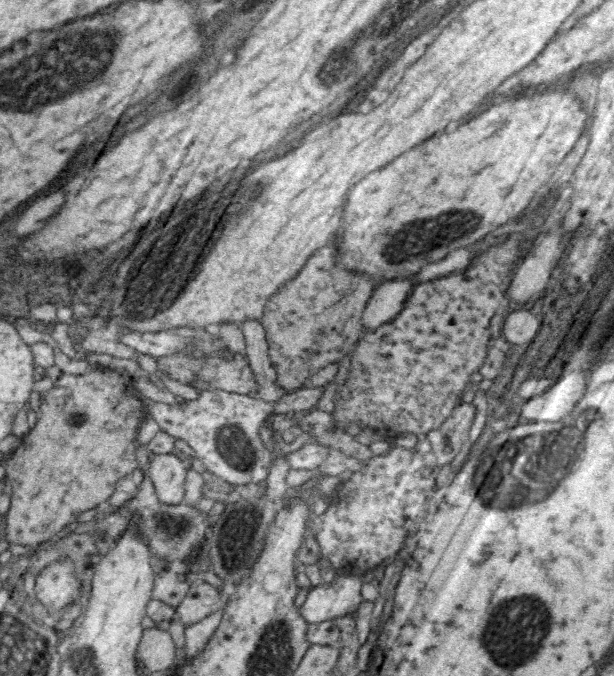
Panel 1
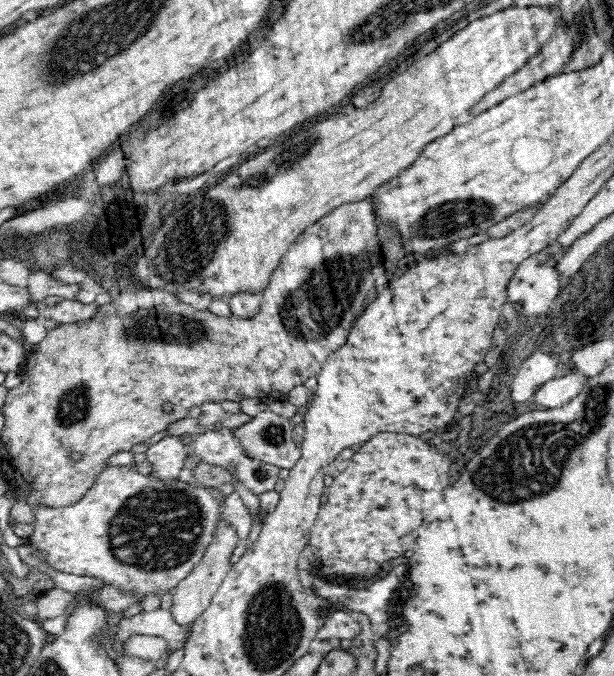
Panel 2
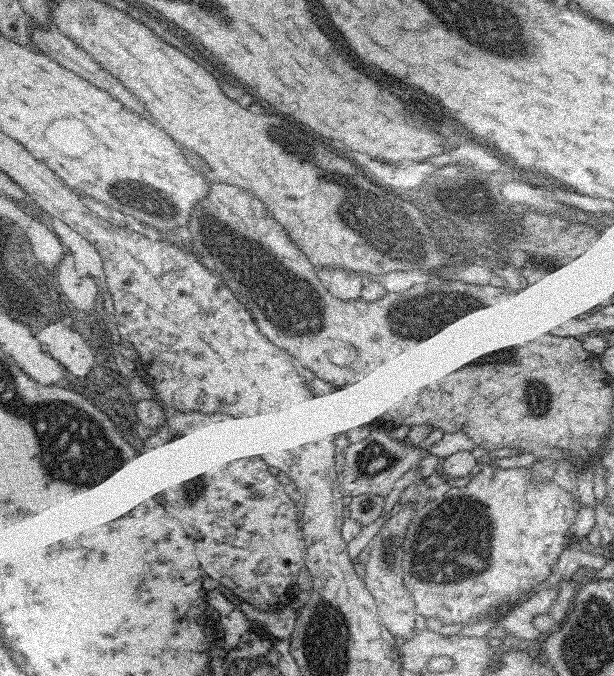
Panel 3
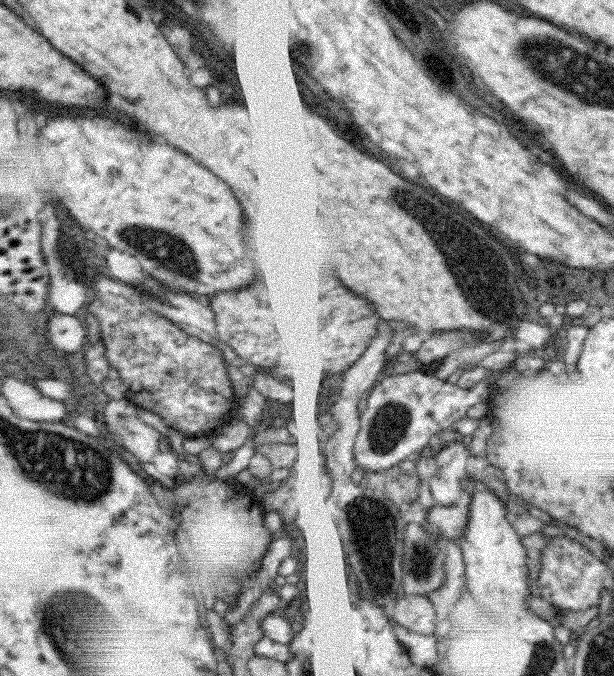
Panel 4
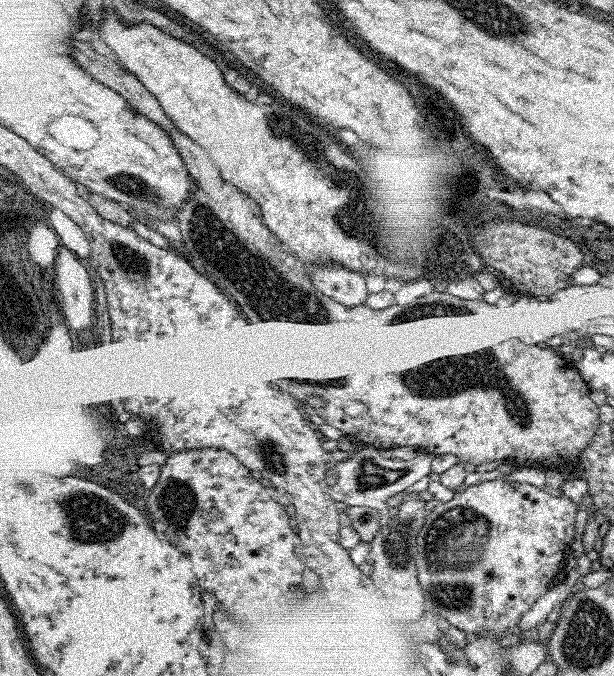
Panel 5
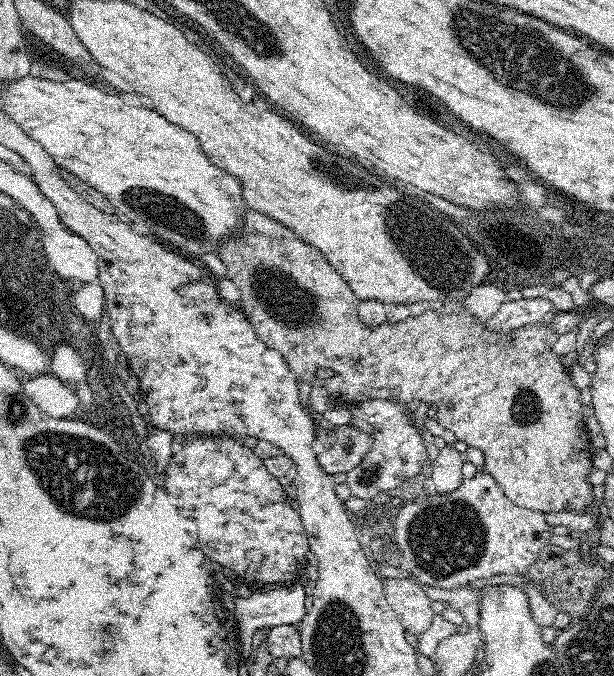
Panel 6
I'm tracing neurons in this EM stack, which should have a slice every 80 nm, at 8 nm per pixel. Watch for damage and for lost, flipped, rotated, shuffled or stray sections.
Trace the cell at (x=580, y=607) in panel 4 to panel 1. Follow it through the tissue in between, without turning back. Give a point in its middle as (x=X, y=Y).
(x=55, y=587)

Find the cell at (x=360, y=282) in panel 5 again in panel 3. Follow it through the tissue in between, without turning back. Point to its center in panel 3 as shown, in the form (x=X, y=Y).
(x=342, y=283)

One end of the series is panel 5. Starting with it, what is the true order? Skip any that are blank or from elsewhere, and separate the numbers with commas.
5, 3, 2, 6, 1, 4

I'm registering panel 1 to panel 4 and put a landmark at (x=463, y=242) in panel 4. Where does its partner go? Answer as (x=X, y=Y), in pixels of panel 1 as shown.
(x=176, y=244)

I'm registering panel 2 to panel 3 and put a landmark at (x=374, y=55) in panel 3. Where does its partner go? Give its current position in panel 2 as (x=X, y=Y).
(x=225, y=52)

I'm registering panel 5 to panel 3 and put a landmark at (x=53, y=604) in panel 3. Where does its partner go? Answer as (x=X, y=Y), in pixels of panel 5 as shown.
(x=77, y=624)

